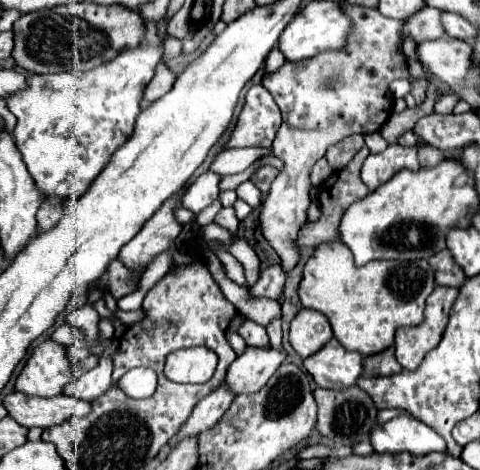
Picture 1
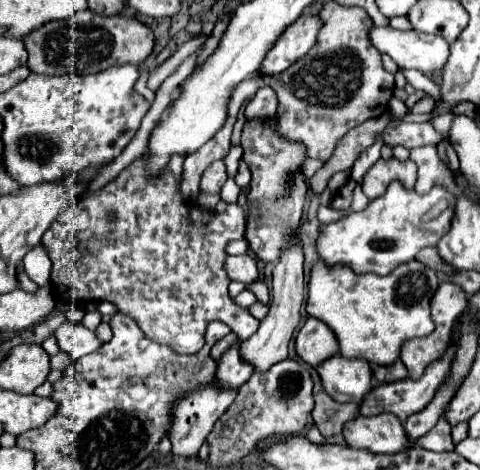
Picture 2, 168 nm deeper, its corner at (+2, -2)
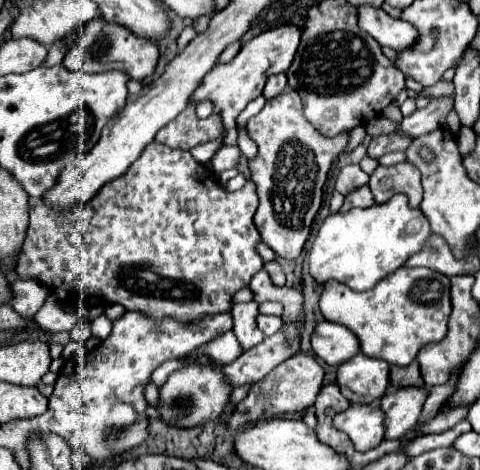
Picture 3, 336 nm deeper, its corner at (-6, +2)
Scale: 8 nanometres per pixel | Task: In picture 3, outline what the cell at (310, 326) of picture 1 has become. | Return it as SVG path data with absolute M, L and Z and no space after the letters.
M322 321L314 329L312 349L328 365L340 365L360 353L360 341L348 327Z

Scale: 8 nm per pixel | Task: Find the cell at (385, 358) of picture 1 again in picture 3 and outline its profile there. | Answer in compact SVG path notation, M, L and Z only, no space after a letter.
M412 361L408 367L392 367L390 369L390 383L396 389L398 387L424 387L418 363Z

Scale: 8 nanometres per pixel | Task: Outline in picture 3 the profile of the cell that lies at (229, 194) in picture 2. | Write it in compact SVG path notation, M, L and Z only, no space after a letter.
M294 25L272 27L268 31L262 31L260 35L250 39L248 43L244 43L240 47L238 55L230 63L216 63L214 69L200 81L196 91L190 95L190 101L194 105L198 105L202 101L210 101L214 105L214 115L218 115L222 119L222 125L227 131L223 145L237 146L236 117L244 111L244 107L252 99L262 95L264 83L270 75L288 71L288 67L294 59L294 53L298 49L298 43L300 43L300 29L298 27L294 27Z

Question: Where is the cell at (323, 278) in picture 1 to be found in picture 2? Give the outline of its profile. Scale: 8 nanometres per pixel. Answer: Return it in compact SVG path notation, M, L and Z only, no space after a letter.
M318 259L310 271L306 311L334 331L342 357L360 357L376 365L392 365L400 355L402 341L434 331L430 299L436 289L436 271L416 259L402 263L386 277L372 273L356 275L348 267L330 267Z

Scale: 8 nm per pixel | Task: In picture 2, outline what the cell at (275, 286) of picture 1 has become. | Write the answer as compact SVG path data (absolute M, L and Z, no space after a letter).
M276 119L270 123L246 121L242 133L244 161L252 171L250 193L248 193L248 225L246 239L250 251L256 259L264 263L276 263L280 249L288 245L298 229L302 217L302 205L308 191L306 179L300 171L300 163L306 159L300 143L286 143L286 139L276 139Z

